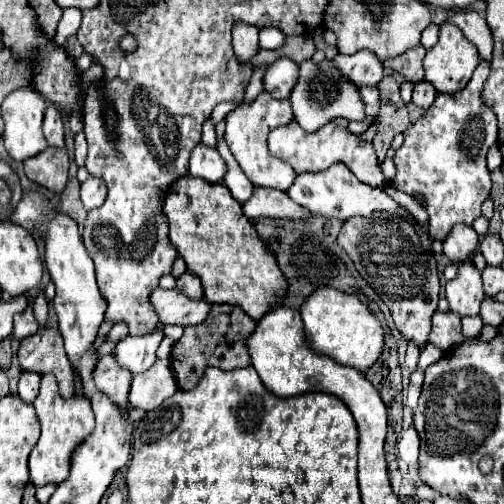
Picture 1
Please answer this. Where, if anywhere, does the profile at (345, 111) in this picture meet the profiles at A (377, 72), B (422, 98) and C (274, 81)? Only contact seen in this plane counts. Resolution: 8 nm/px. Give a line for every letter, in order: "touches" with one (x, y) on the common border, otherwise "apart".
A: touches (335, 67)
B: apart
C: touches (296, 80)

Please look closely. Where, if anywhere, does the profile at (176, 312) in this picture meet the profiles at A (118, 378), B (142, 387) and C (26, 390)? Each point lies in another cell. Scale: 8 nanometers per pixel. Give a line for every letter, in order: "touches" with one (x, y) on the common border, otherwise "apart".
A: apart
B: apart
C: apart

